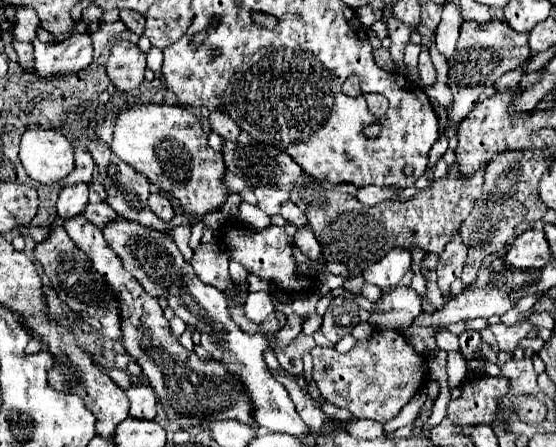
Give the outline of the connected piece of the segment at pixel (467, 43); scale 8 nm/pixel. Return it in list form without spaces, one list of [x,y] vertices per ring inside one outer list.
[[[475,20],[463,22],[455,52],[449,58],[449,88],[455,96],[455,102],[453,102],[453,108],[449,114],[445,114],[441,108],[437,108],[439,122],[447,124],[447,126],[461,122],[475,108],[483,88],[489,84],[495,84],[493,80],[499,78],[495,74],[511,72],[529,58],[527,40],[529,40],[529,34],[517,34],[515,30],[509,30],[509,26],[505,26],[505,22],[497,22],[497,20],[491,20],[485,24],[479,24]]]

